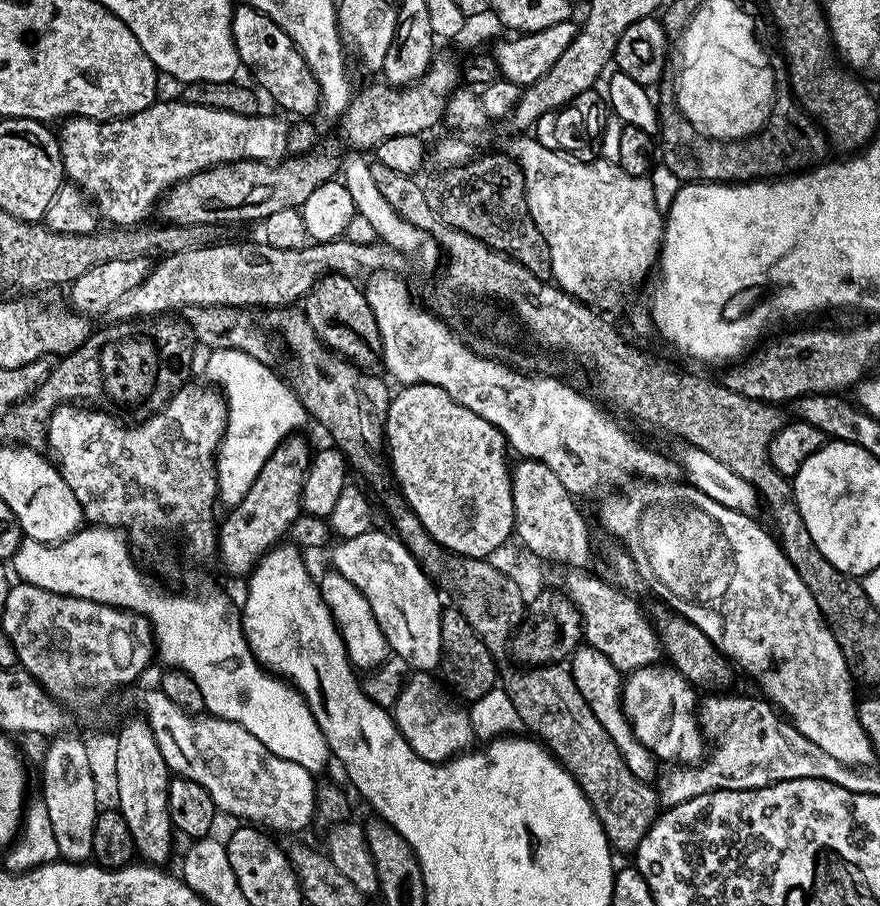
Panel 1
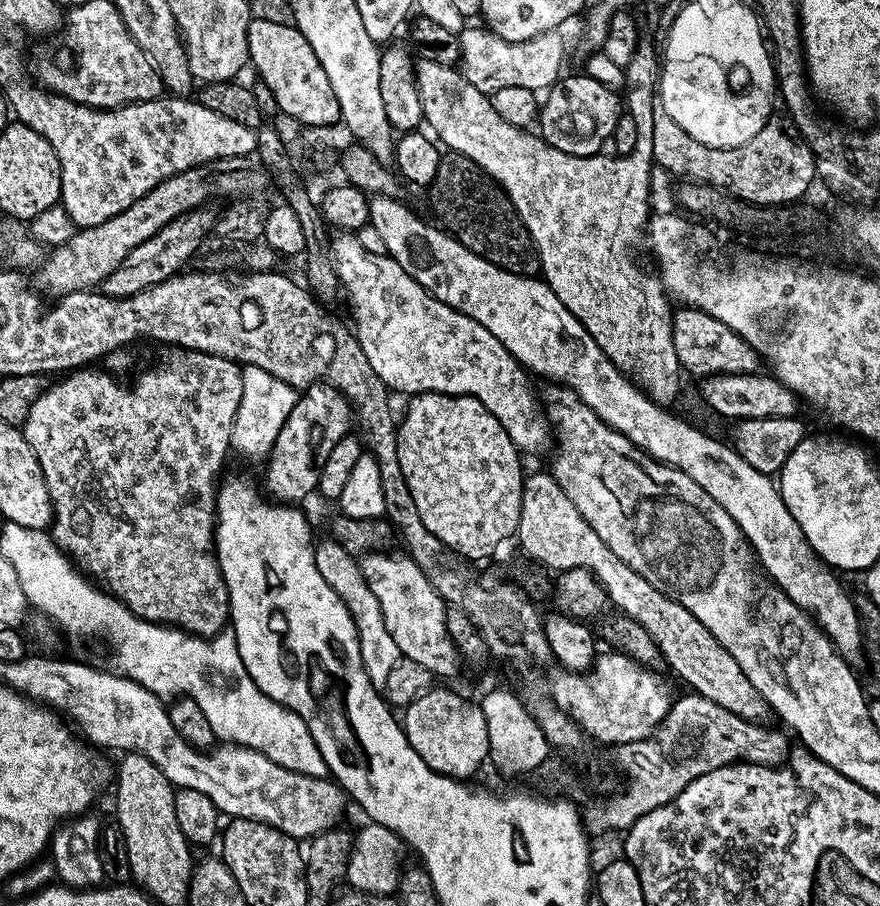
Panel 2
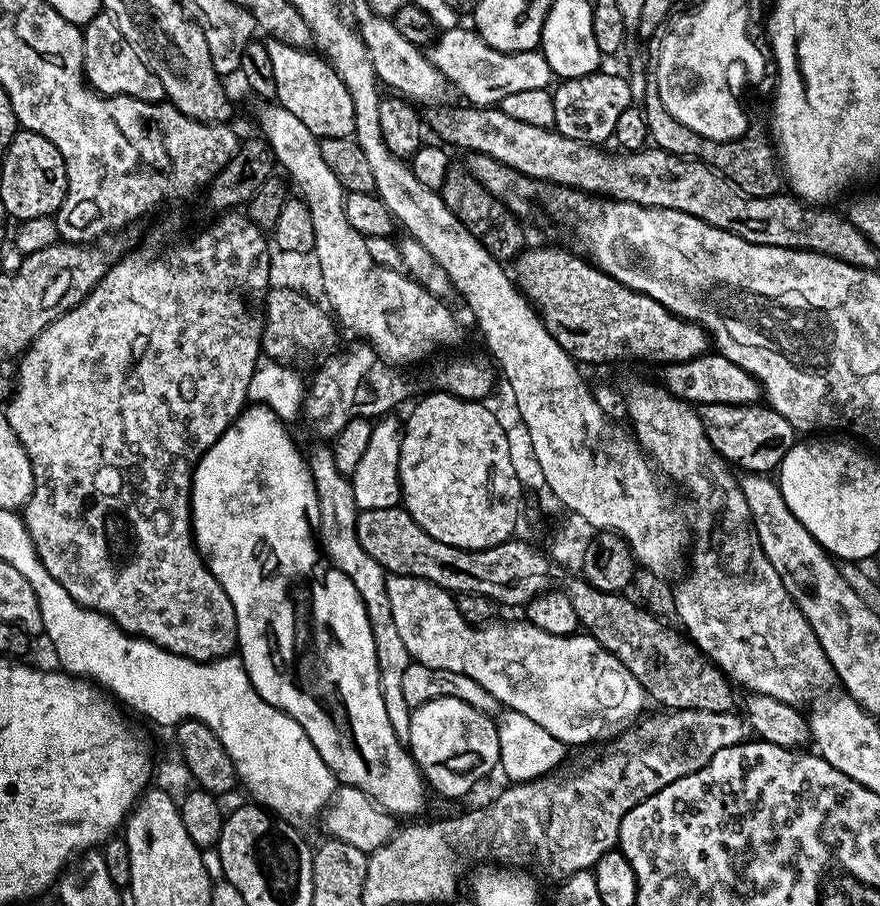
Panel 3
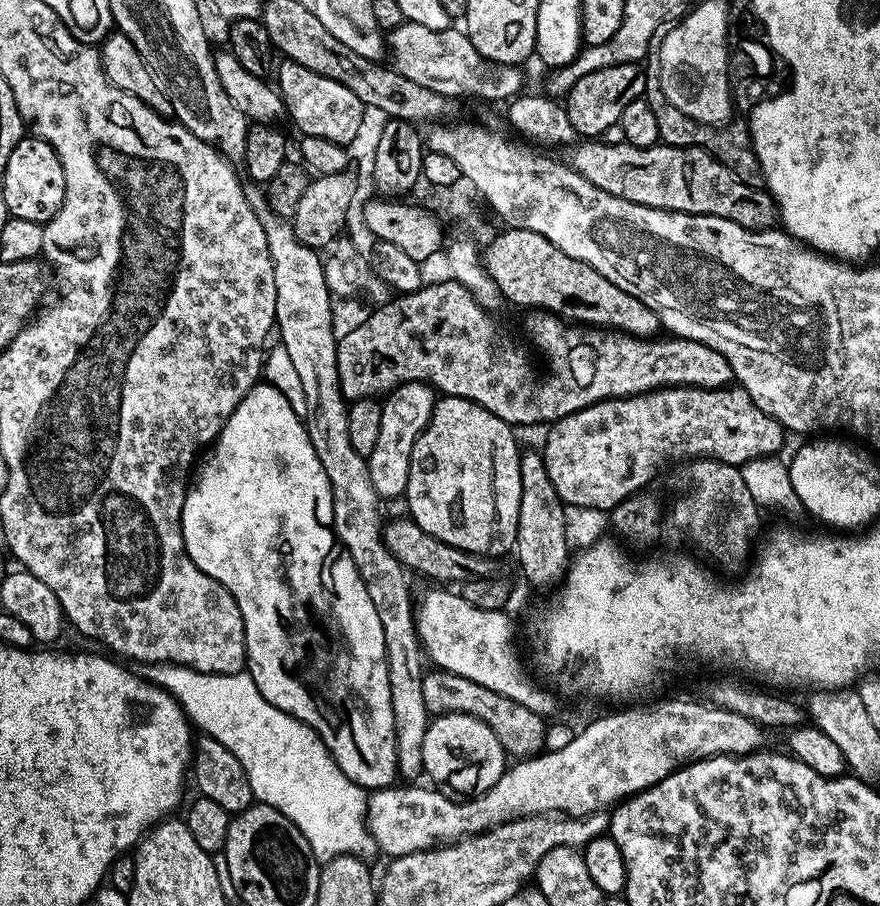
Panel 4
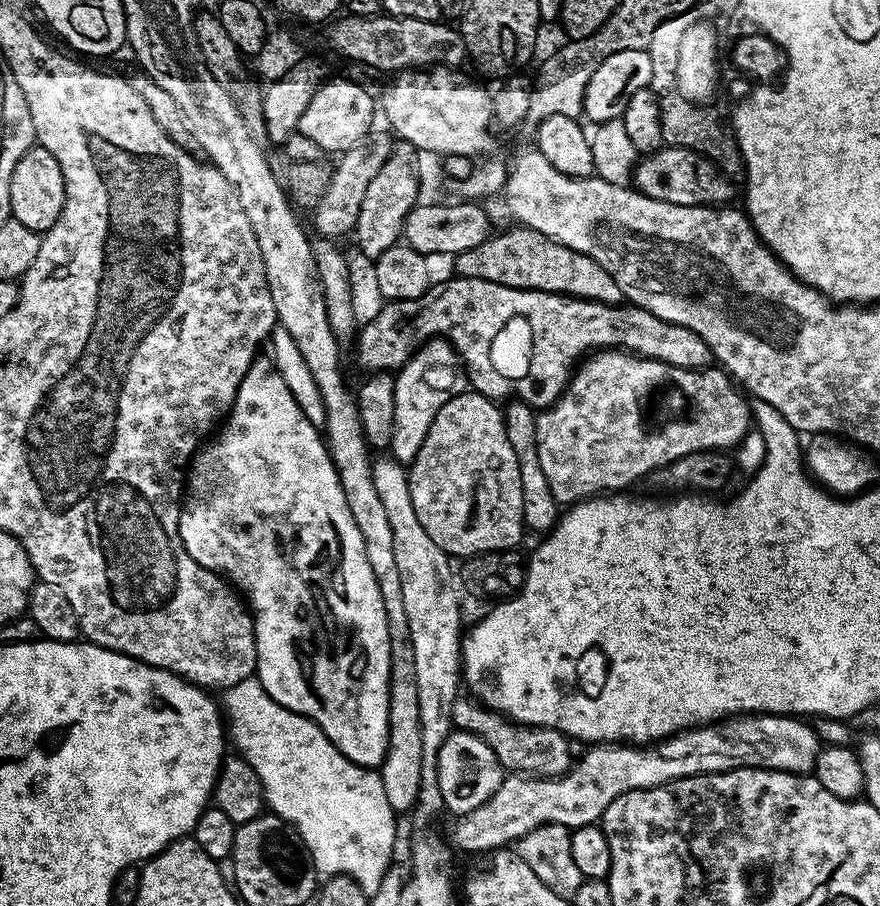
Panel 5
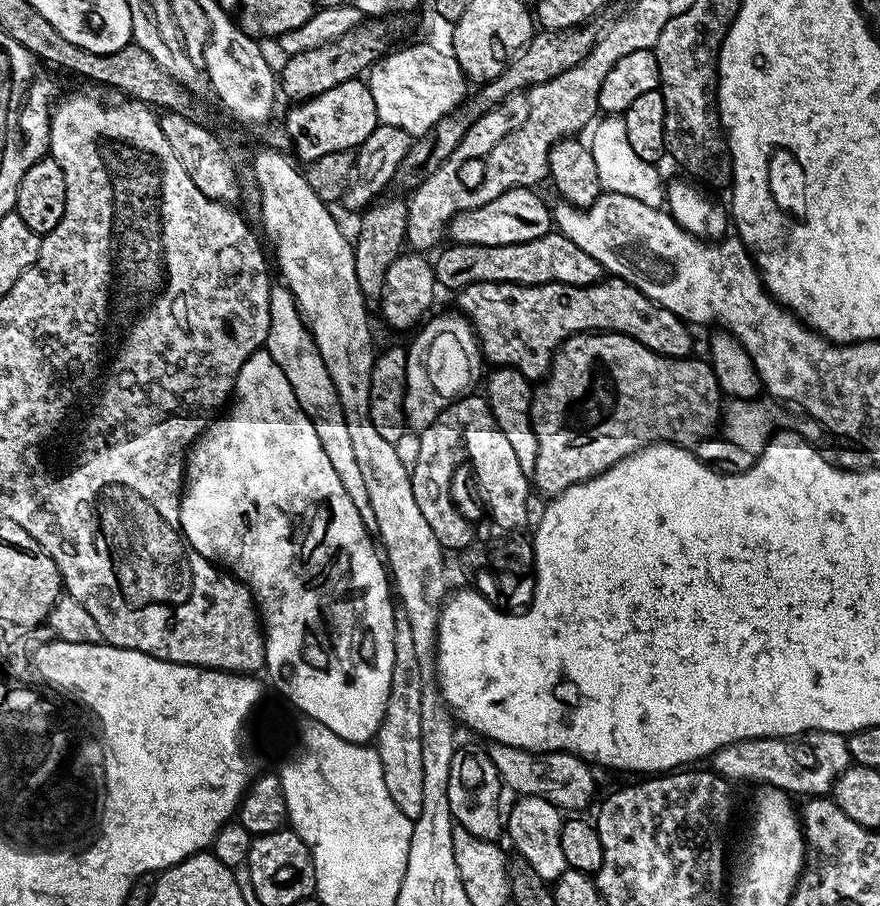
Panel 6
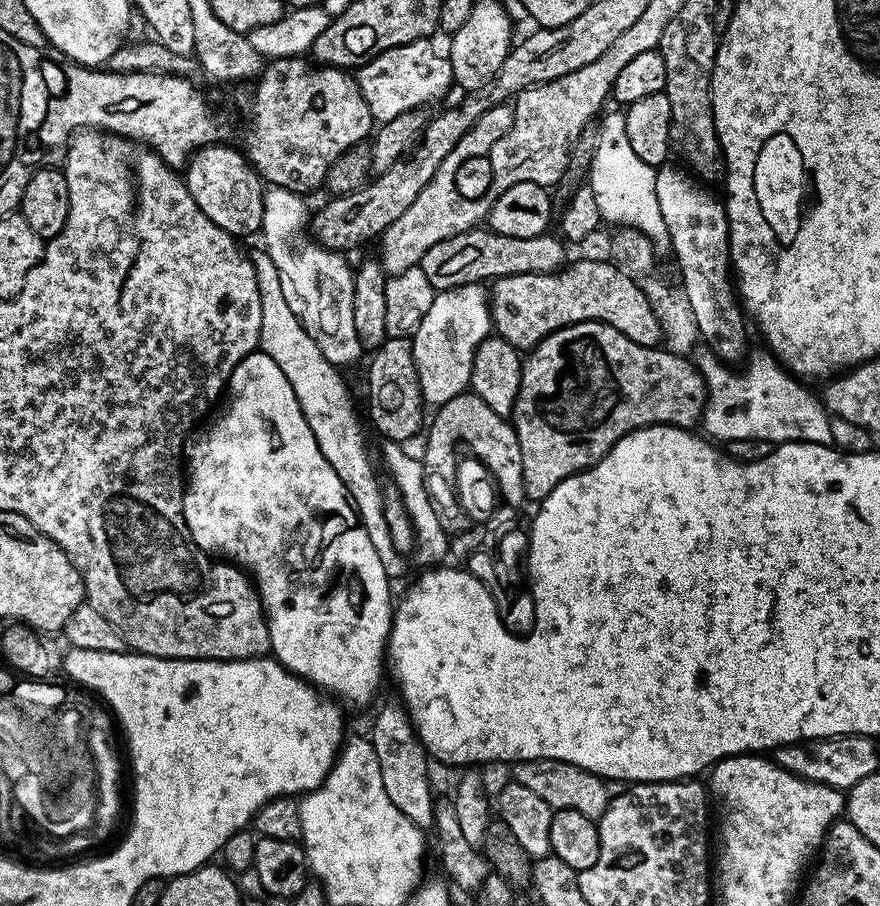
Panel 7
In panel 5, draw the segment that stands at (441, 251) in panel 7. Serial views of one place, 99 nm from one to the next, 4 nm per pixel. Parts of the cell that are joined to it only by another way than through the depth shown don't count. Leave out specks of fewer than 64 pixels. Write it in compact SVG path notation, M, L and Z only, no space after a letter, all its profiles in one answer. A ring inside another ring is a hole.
M512 226L509 232L489 235L486 242L474 246L474 250L460 252L454 257L455 275L466 278L482 278L486 282L498 282L511 288L537 288L563 296L583 300L597 300L603 304L618 304L624 300L618 282L594 258L578 250L570 250L557 240L551 240L532 228Z

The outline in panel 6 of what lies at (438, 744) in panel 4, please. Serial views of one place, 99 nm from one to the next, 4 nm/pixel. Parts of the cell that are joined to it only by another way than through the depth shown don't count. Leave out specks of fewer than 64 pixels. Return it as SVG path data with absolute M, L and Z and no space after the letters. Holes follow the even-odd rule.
M459 747L450 766L449 805L452 819L457 827L470 831L483 840L497 841L503 833L502 808L498 806L502 785L497 768L487 751L481 748Z

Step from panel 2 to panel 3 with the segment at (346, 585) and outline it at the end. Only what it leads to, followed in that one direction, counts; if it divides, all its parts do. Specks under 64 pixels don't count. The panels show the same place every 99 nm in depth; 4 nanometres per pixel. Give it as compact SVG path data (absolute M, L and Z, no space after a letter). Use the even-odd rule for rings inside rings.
M320 442L306 459L308 468L312 472L318 502L318 540L322 545L323 555L325 552L332 559L331 567L335 571L346 574L346 578L354 582L354 590L358 590L366 606L366 614L370 618L370 630L374 634L374 650L380 667L380 689L382 702L386 702L386 718L390 718L390 726L394 726L396 737L407 741L413 709L408 707L406 698L402 695L402 674L406 674L410 657L406 645L398 635L398 626L394 626L394 614L390 610L390 594L386 594L388 576L382 565L366 554L366 550L358 542L355 530L358 509L354 502L352 481L342 474L342 470L338 470L331 447L327 443Z

